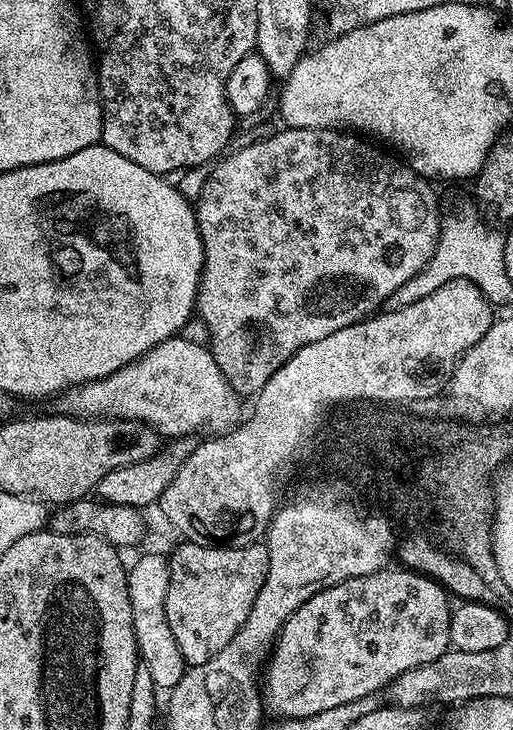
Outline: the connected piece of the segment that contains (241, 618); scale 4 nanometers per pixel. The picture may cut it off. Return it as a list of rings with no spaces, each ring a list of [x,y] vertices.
[[[207,543],[180,544],[170,552],[168,562],[170,586],[166,590],[166,622],[170,622],[170,634],[174,634],[174,642],[178,642],[178,650],[188,666],[210,662],[214,654],[226,650],[242,622],[246,622],[254,606],[254,598],[258,598],[258,590],[262,590],[262,582],[268,573],[268,549],[263,543],[237,543],[235,546]]]

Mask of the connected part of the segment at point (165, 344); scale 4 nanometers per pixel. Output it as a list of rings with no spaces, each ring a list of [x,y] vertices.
[[[179,334],[162,341],[134,362],[101,380],[75,384],[55,397],[55,411],[82,420],[107,418],[137,420],[149,424],[164,438],[192,438],[200,434],[223,434],[241,423],[241,397],[214,362],[205,346],[188,342]]]

